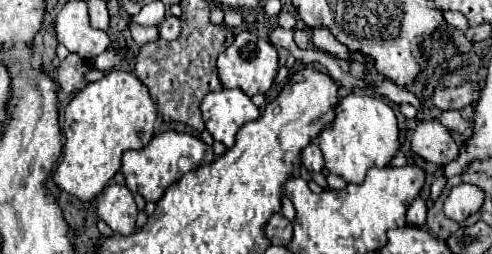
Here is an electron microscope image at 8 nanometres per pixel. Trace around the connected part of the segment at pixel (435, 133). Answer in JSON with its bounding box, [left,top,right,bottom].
[411,119,461,165]

